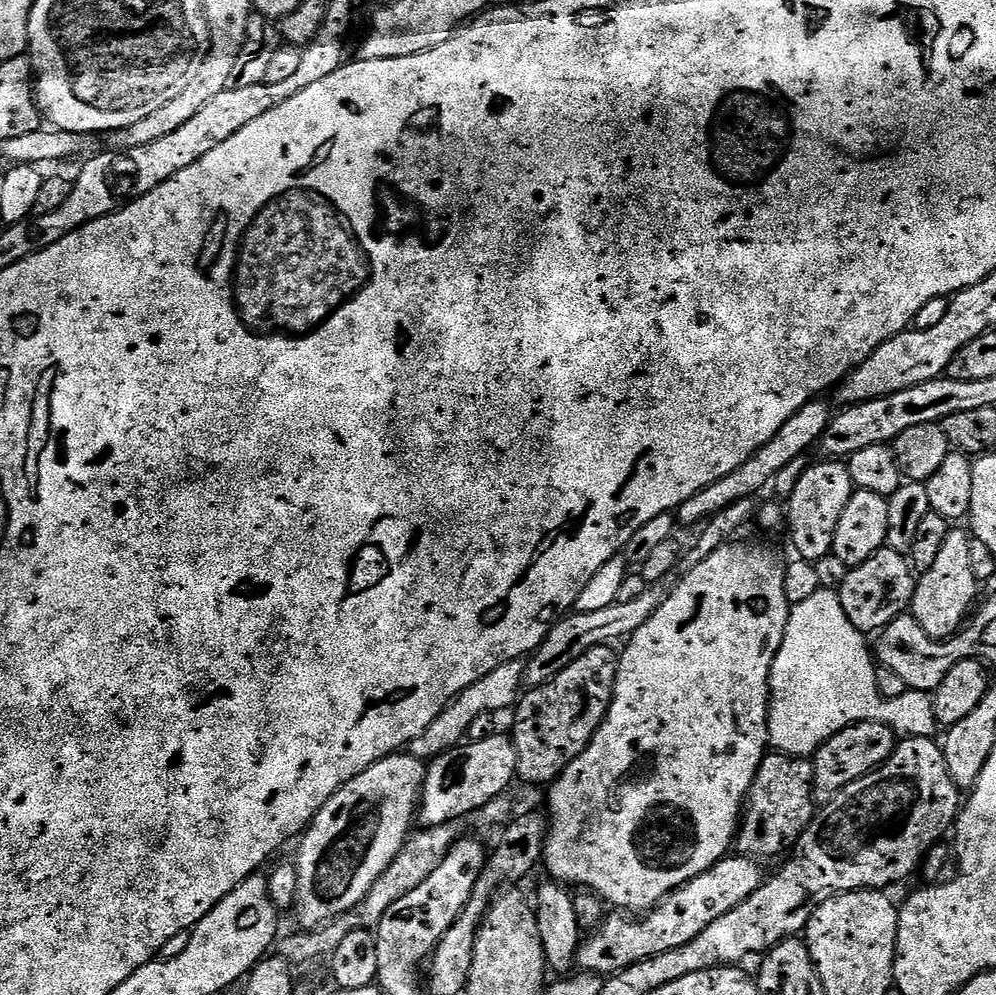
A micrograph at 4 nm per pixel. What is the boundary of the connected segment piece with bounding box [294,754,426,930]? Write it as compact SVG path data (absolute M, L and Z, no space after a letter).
M411 754L388 756L367 768L358 778L346 782L318 810L299 841L300 853L294 859L298 874L294 916L300 919L299 927L313 930L325 927L347 912L354 911L366 899L378 878L387 869L414 832L412 827L418 816L420 793L424 790L426 764Z

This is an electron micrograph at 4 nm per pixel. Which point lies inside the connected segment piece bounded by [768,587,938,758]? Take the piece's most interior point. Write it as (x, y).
(823, 681)

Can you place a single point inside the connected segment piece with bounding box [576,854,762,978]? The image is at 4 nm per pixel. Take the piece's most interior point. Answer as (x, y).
(618, 943)

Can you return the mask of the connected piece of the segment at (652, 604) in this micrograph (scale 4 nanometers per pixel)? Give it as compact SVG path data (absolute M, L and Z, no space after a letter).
M648 586L645 587L642 595L634 598L634 602L614 603L606 606L606 610L576 612L557 620L550 634L527 661L524 684L529 689L541 688L543 684L549 684L555 676L562 674L562 670L574 666L574 662L578 662L578 658L582 658L590 650L615 645L615 640L627 641L660 607L666 596L665 589L662 589L663 587L660 586Z

